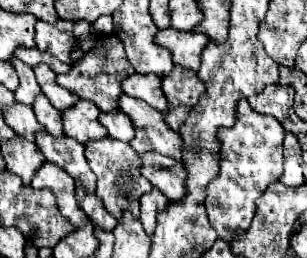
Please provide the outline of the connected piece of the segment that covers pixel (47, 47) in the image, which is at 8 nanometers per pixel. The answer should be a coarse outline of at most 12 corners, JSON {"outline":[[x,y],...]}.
{"outline":[[36,21],[36,47],[70,63],[72,21]]}

